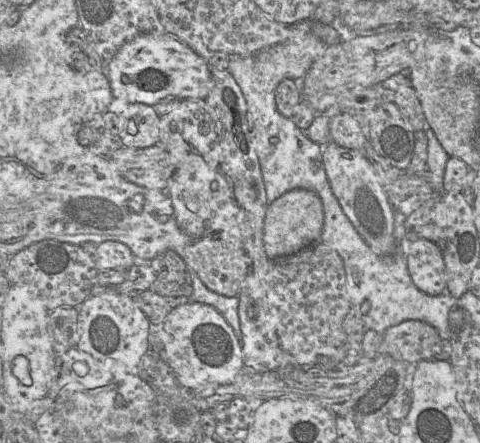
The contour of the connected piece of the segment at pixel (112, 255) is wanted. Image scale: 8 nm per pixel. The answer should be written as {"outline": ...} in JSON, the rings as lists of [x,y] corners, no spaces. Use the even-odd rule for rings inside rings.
{"outline":[[[104,241],[97,244],[93,255],[98,270],[117,269],[127,271],[134,263],[135,256],[131,249],[120,241]]]}

